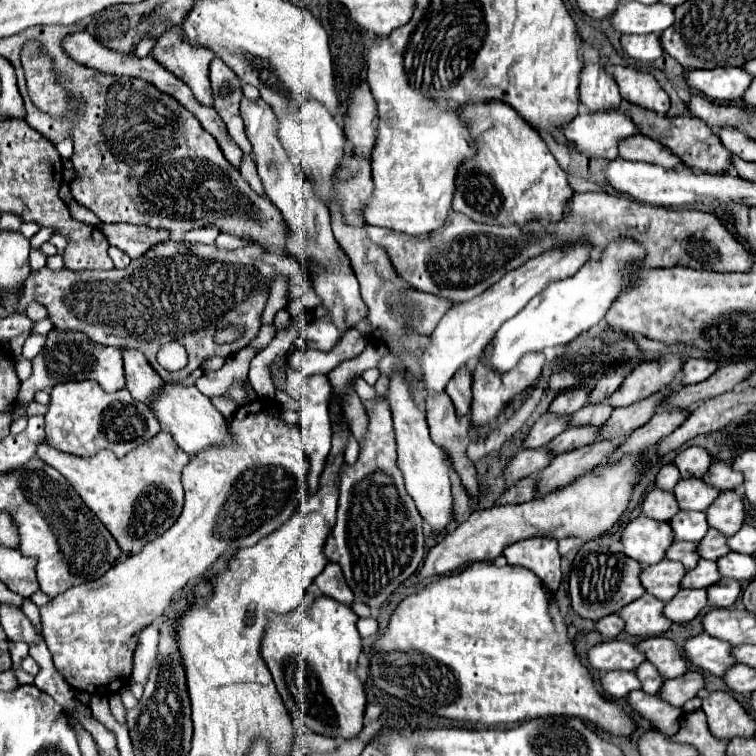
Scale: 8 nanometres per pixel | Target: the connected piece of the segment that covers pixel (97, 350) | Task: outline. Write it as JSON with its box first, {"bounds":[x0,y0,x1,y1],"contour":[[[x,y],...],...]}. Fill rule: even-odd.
{"bounds":[18,330,124,404],"contour":[[[50,330],[44,348],[38,352],[38,356],[32,360],[32,376],[22,382],[18,402],[28,404],[32,402],[34,394],[38,390],[52,390],[60,382],[72,382],[72,380],[96,380],[106,392],[114,392],[124,388],[124,368],[118,348],[114,346],[100,346],[92,344],[86,336],[80,332],[62,332],[62,330]]]}

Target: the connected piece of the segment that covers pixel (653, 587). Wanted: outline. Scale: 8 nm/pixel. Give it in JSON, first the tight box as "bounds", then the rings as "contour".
{"bounds":[640,558,686,602],"contour":[[[664,558],[658,564],[644,568],[640,572],[640,582],[648,594],[662,602],[668,602],[680,590],[682,574],[686,574],[686,568],[682,564]]]}

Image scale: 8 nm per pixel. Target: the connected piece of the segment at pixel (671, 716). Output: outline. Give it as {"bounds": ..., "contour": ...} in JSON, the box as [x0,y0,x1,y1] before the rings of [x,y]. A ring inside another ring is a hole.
{"bounds":[628,690,682,736],"contour":[[[634,690],[628,694],[628,704],[658,732],[666,736],[674,736],[674,732],[678,732],[678,718],[682,716],[682,710],[670,708],[670,704],[666,704],[660,696],[646,696],[642,690]]]}

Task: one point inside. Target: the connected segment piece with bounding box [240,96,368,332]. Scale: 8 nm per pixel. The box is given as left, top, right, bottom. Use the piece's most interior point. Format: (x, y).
(311, 242)

